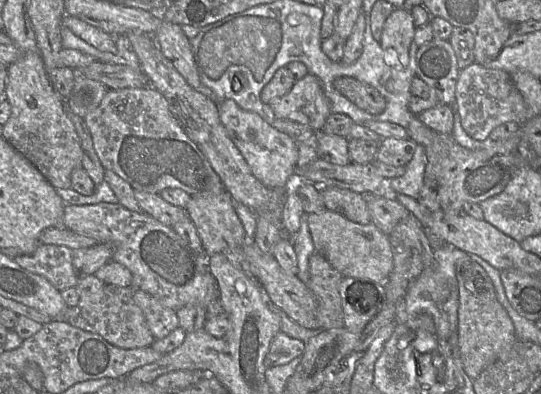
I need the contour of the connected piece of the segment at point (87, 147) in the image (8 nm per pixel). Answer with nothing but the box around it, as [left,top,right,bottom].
[67,109,106,185]

